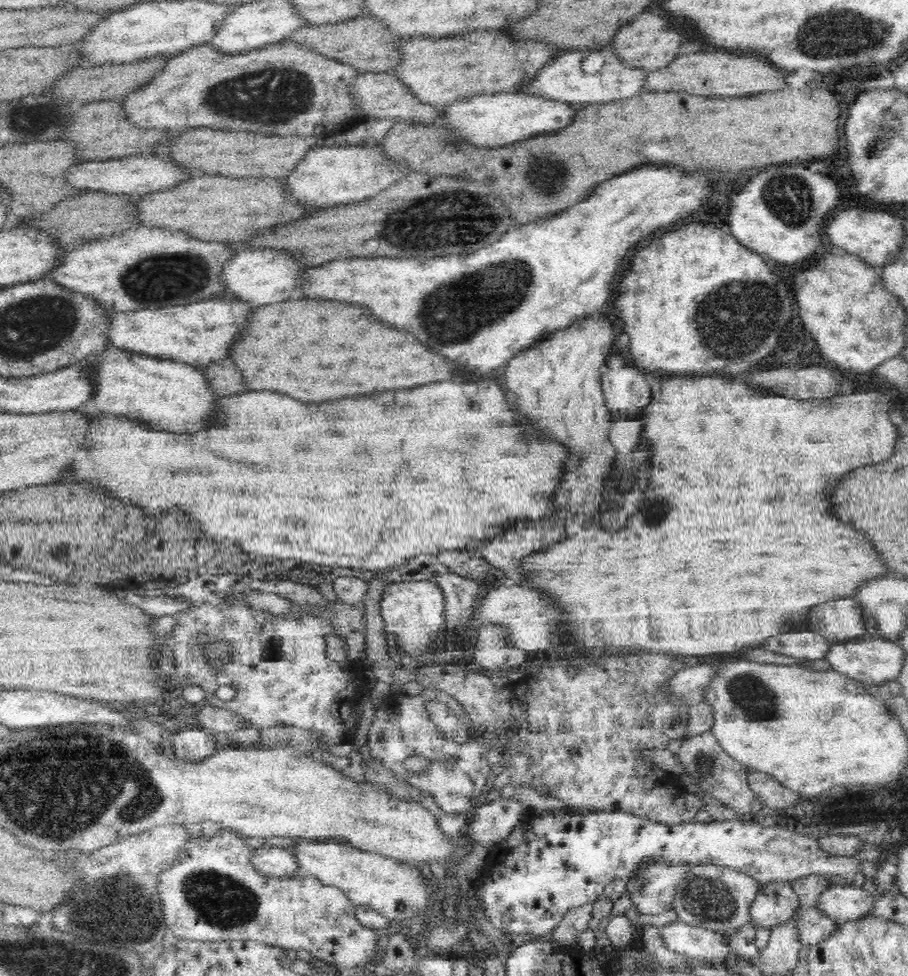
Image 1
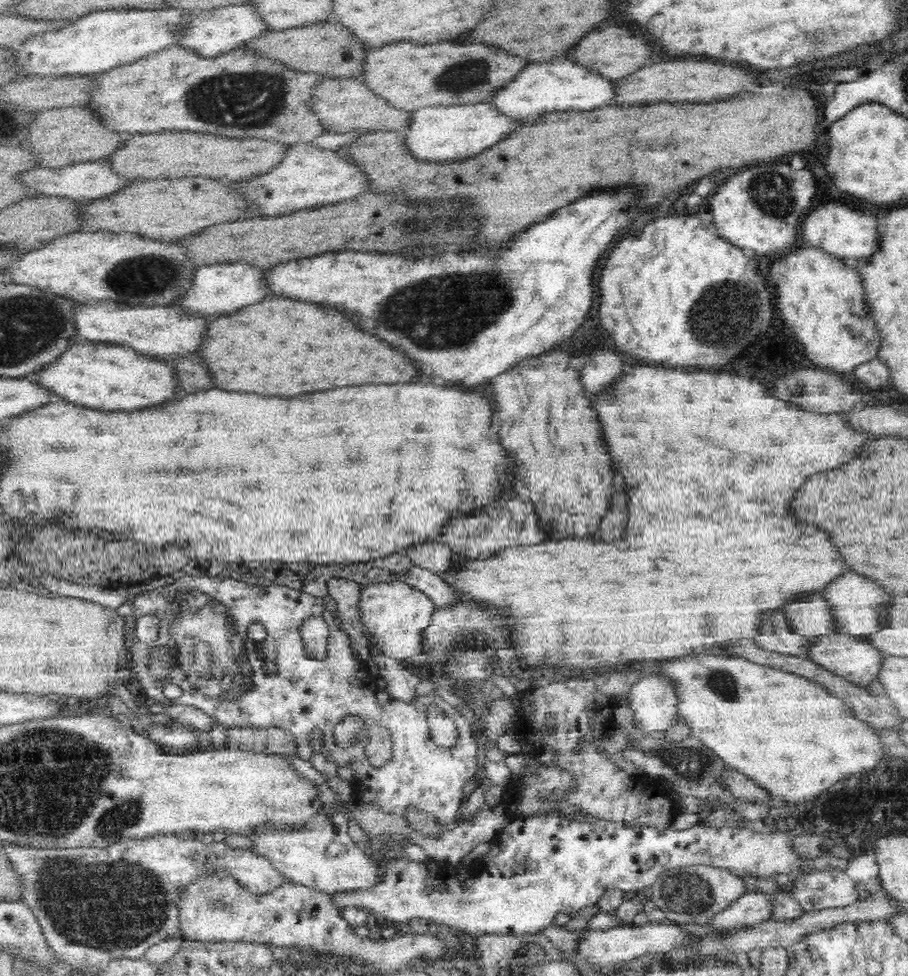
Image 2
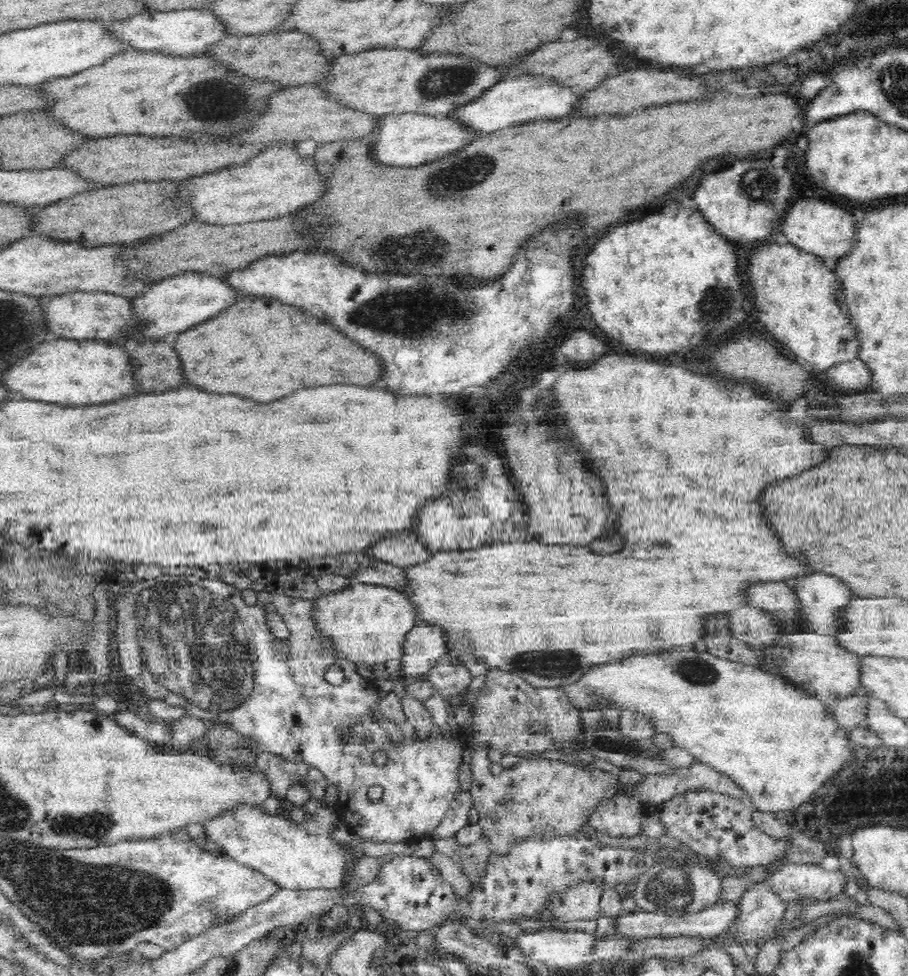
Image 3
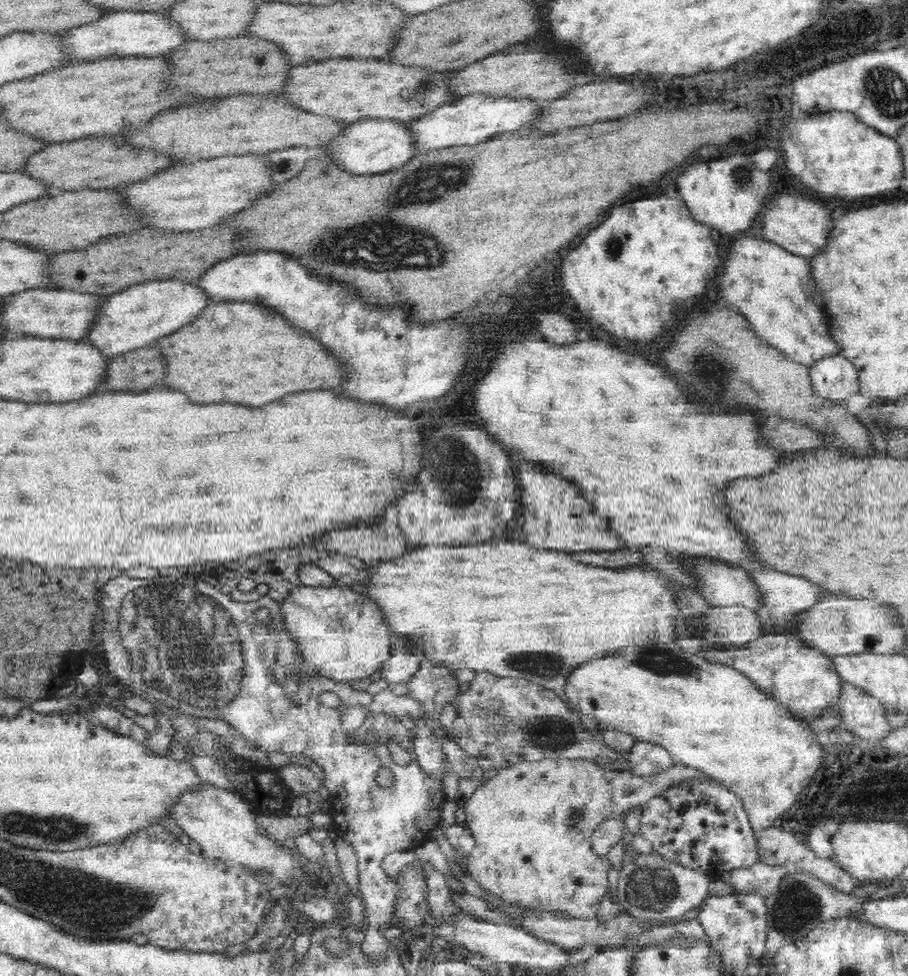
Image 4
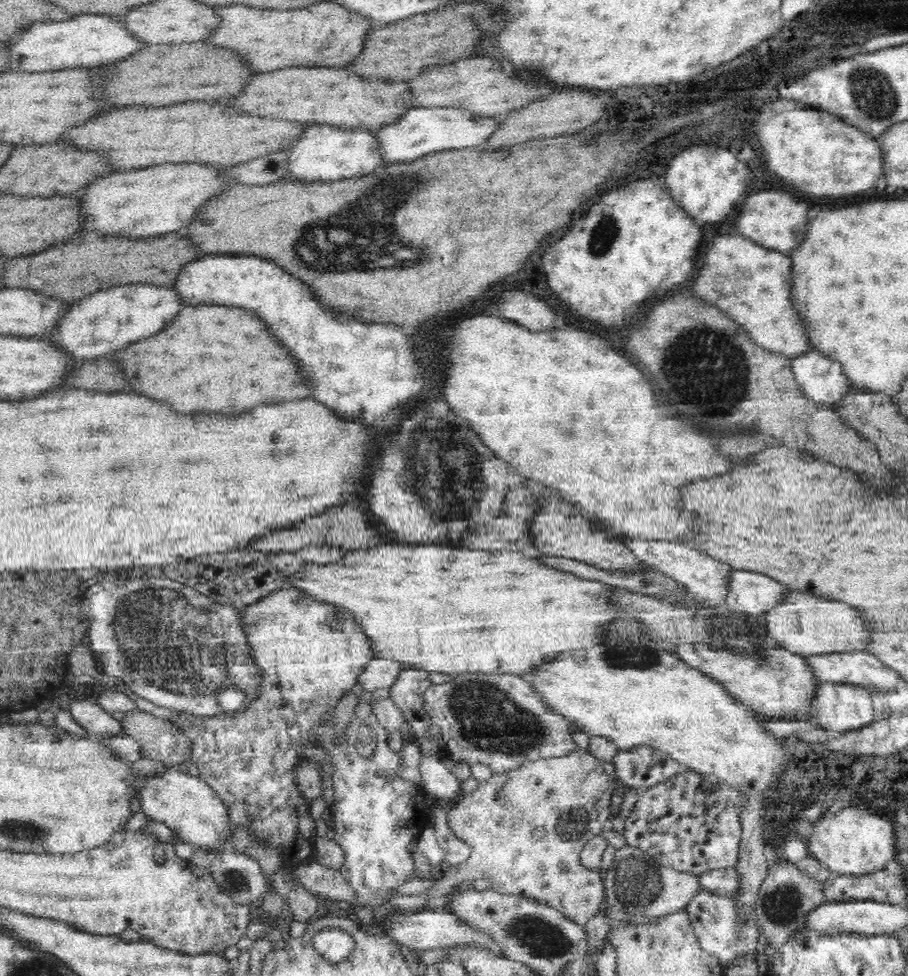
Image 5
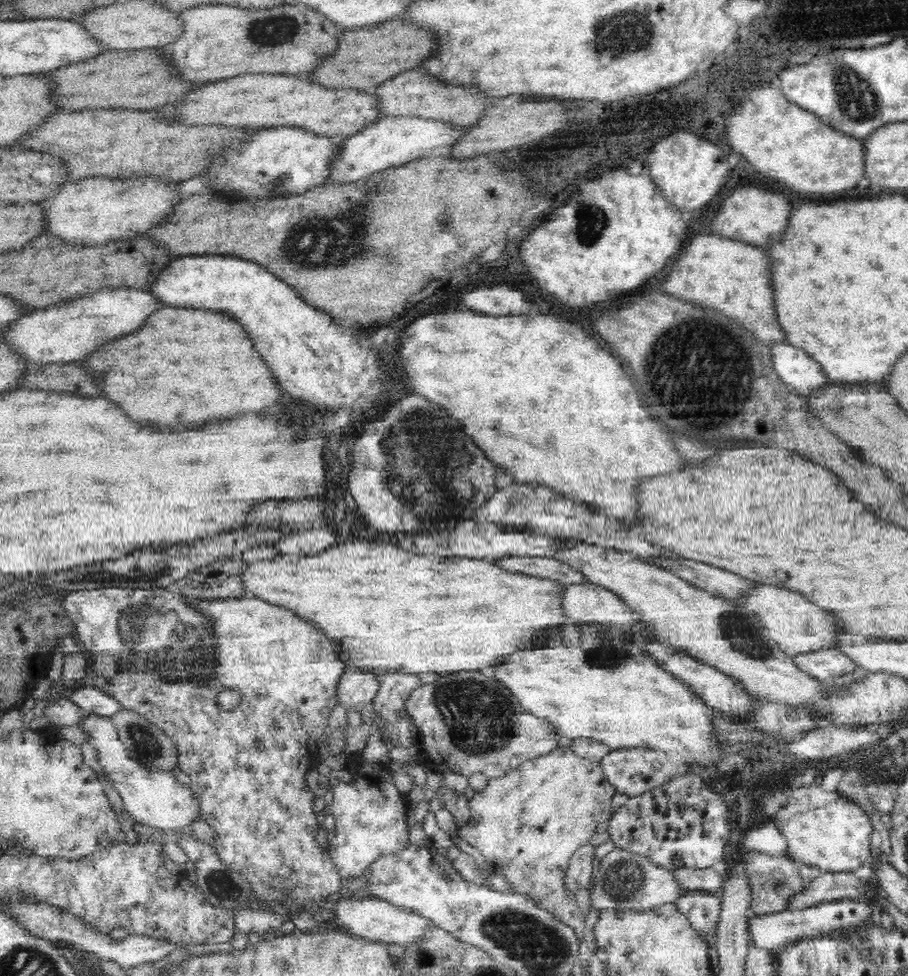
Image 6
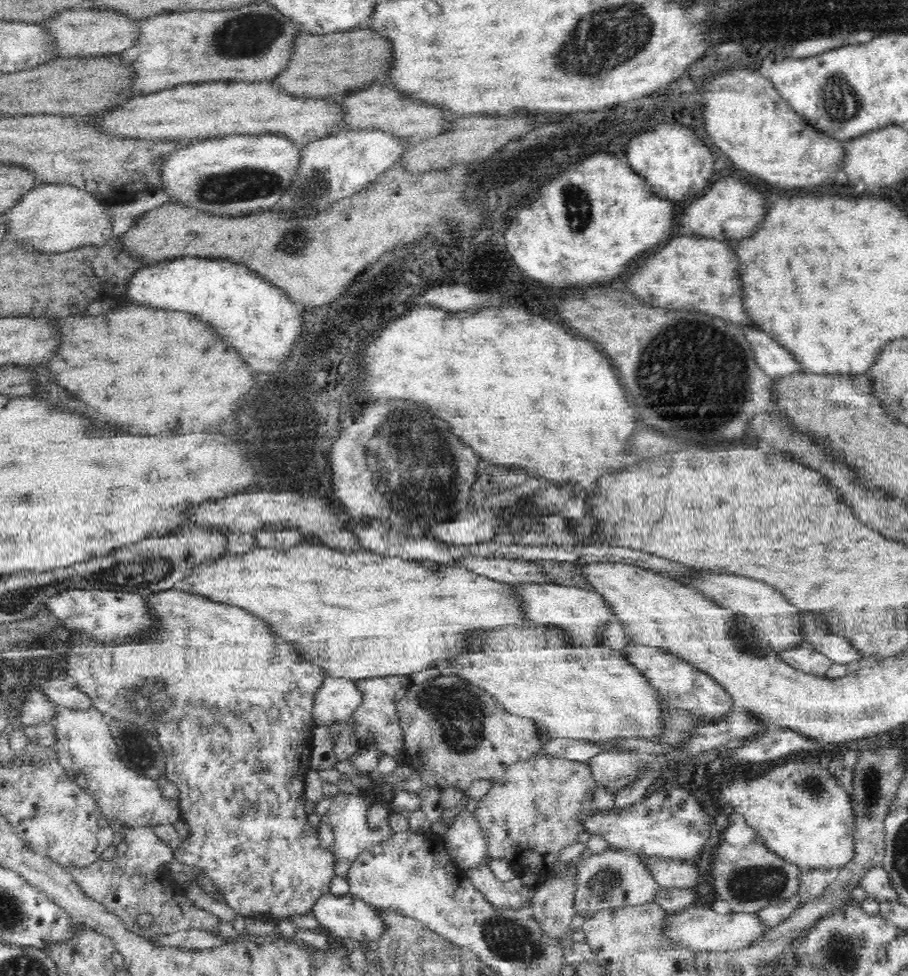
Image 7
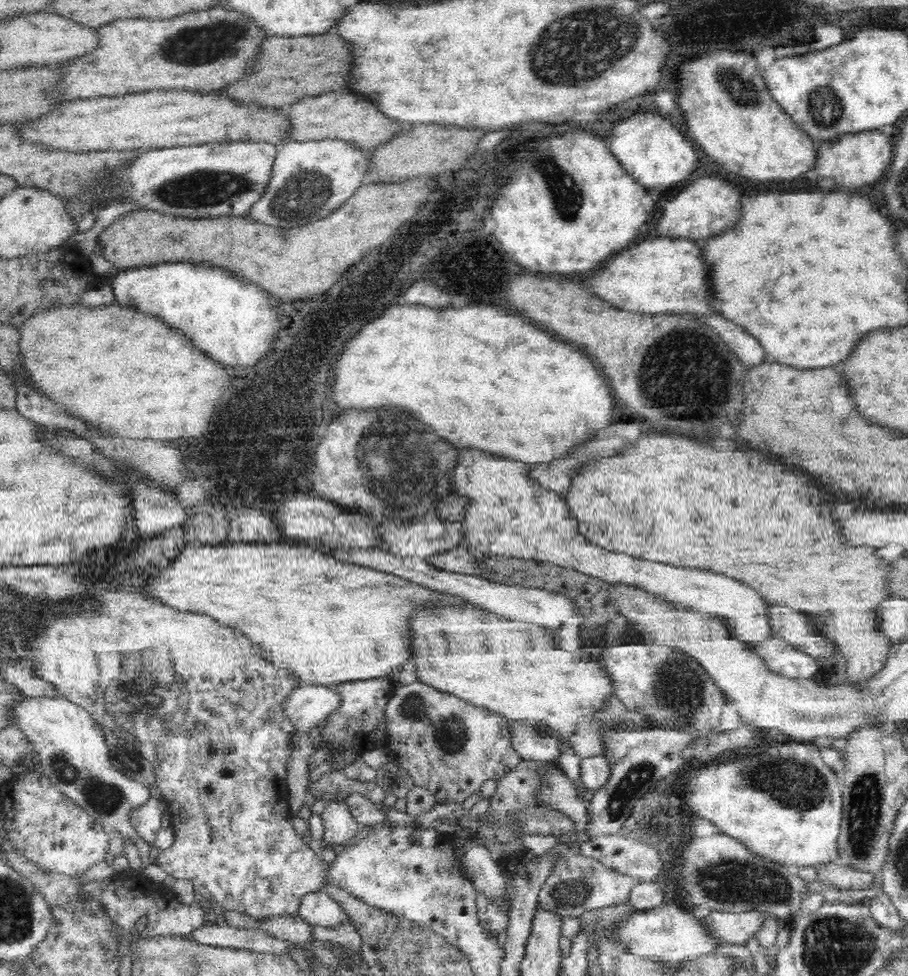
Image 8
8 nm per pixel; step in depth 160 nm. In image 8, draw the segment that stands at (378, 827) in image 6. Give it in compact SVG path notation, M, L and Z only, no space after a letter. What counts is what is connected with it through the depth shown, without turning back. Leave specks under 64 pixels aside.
M335 800L321 812L324 822L324 840L331 844L340 844L350 840L360 832L360 823L352 815L352 809L345 800Z

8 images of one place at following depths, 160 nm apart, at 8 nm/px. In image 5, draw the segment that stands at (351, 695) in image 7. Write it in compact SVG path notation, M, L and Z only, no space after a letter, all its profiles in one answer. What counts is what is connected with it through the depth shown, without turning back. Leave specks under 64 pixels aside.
M376 658L370 662L366 670L360 674L358 684L363 690L373 691L374 689L391 687L400 672L405 669L404 663L395 659Z

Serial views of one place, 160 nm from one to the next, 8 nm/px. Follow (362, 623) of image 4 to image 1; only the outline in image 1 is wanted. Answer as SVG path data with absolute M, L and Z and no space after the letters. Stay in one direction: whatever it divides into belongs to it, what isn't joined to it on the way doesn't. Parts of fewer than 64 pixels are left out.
M402 581L402 582L389 582L388 586L386 586L384 590L384 594L382 594L381 597L381 615L383 618L383 623L385 624L385 632L391 632L392 634L396 635L397 638L397 645L402 648L403 650L406 650L406 655L413 656L418 658L424 651L422 649L419 649L420 643L422 645L426 644L428 642L428 639L430 638L431 634L434 632L437 632L440 630L440 628L446 624L445 622L445 616L444 616L444 610L446 610L446 597L444 597L444 591L442 590L442 587L436 583L436 581Z

